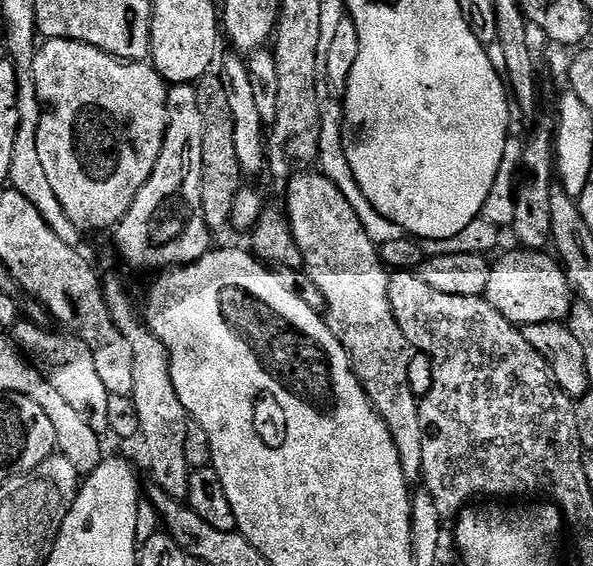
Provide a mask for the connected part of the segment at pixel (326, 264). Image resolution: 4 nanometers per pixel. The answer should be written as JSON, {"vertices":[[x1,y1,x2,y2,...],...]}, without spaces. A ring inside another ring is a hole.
{"vertices":[[302,170,294,178,290,189,286,192,284,208,288,213,290,229,296,238,296,246,300,246,304,271,310,276,321,299,323,296,327,306,330,307,330,313,327,311,324,316,326,325,332,330,332,334,336,334,340,346,344,346,344,350,349,354,351,362,354,363,354,372,358,375,358,381,362,384,366,397,372,401,374,409,388,426,398,447,407,480,421,481,424,466,424,430,420,430,419,397,414,395,412,386,408,382,412,349,408,338,404,338,404,330,400,330,392,314,388,298,391,273,382,263,379,245,374,244,372,238,368,238,356,210,330,179,318,170]]}

